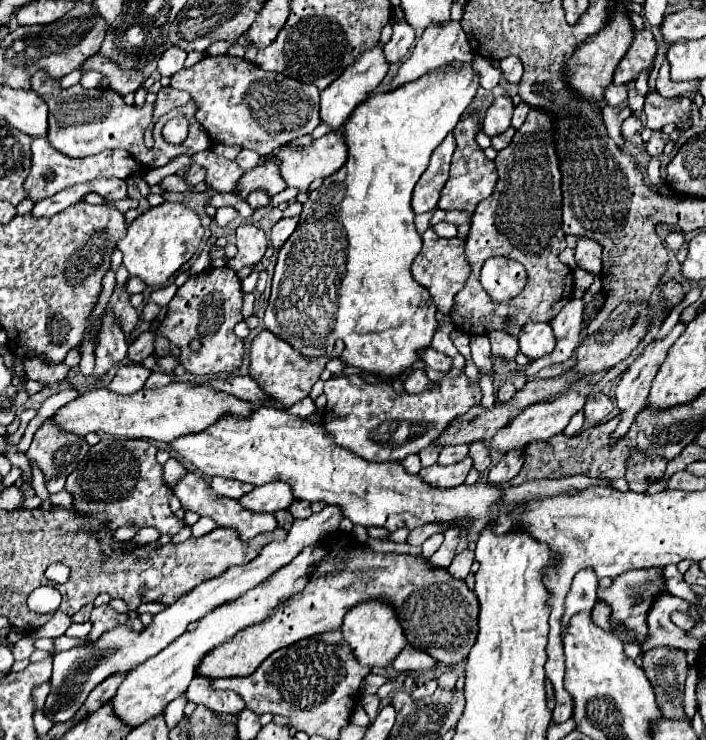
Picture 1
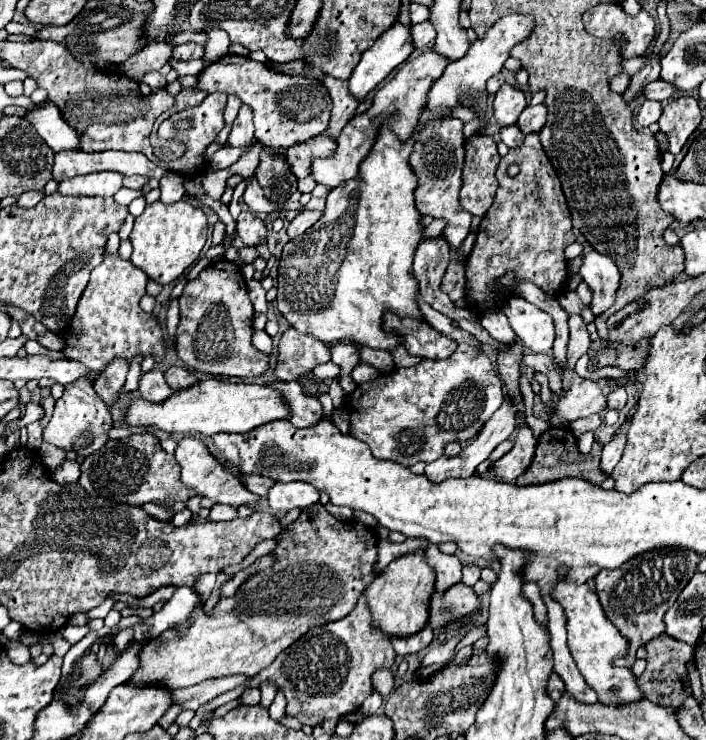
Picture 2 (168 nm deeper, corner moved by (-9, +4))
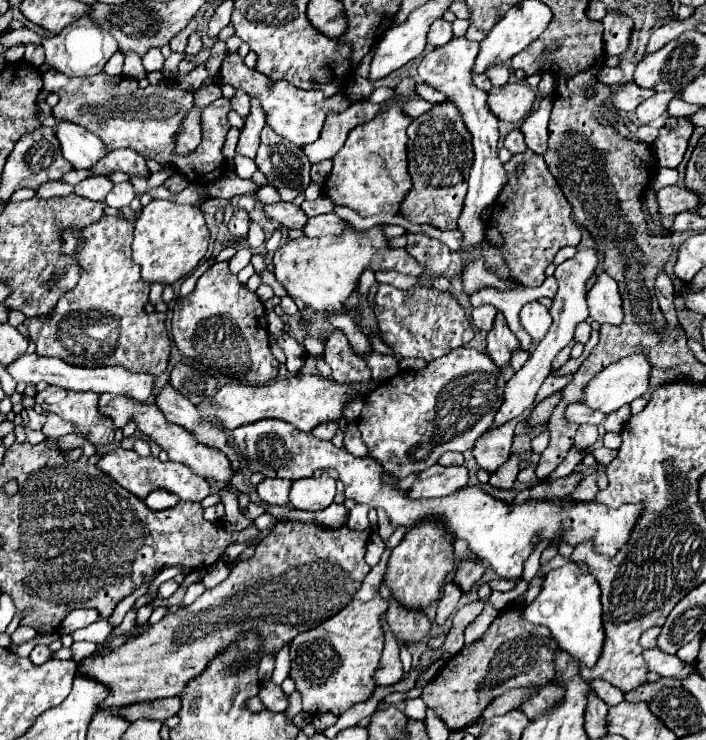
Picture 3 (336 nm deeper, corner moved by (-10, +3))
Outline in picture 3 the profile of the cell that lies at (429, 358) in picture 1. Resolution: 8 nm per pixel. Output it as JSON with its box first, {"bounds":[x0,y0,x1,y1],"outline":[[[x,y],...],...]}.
{"bounds":[374,284,474,362],"outline":[[[380,284],[374,304],[382,340],[394,350],[396,358],[424,358],[432,362],[454,348],[466,346],[474,338],[472,324],[466,320],[452,292],[422,288],[418,284],[412,292],[402,292],[394,286]]]}

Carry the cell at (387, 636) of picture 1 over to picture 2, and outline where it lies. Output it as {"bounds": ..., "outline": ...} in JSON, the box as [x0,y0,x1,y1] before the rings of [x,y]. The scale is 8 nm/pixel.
{"bounds":[365,549,435,637],"outline":[[[417,549],[415,553],[397,557],[365,589],[369,609],[375,617],[375,623],[389,637],[413,635],[419,629],[423,629],[429,619],[429,601],[431,601],[433,593],[435,593],[435,571],[427,565],[425,549]]]}

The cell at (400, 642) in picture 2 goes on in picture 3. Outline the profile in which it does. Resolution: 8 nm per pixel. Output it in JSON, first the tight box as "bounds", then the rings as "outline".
{"bounds":[386,598,432,646],"outline":[[[390,598],[390,608],[388,608],[388,614],[386,614],[386,622],[388,622],[392,634],[396,636],[396,640],[402,642],[404,646],[424,642],[424,638],[428,636],[430,626],[432,626],[424,612],[406,610],[394,598]]]}

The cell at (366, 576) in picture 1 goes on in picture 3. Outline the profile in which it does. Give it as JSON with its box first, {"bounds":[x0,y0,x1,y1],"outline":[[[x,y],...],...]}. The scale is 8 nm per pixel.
{"bounds":[78,520,370,708],"outline":[[[294,520],[278,522],[278,526],[270,530],[270,534],[256,546],[254,556],[242,564],[236,564],[230,576],[222,584],[206,590],[194,604],[178,608],[172,614],[166,614],[160,622],[152,624],[148,632],[136,638],[130,638],[122,646],[110,652],[102,652],[100,656],[92,654],[84,658],[78,664],[78,670],[108,686],[110,694],[100,706],[116,708],[116,706],[130,706],[130,704],[138,704],[146,700],[168,698],[168,696],[180,694],[180,690],[184,690],[188,680],[196,678],[196,674],[202,674],[202,670],[208,666],[208,662],[212,662],[212,658],[226,652],[248,632],[254,632],[260,636],[260,650],[256,652],[252,660],[242,658],[242,660],[232,662],[230,670],[236,672],[240,668],[246,668],[258,662],[264,654],[278,654],[300,632],[314,628],[322,624],[324,620],[332,618],[354,598],[364,576],[370,572],[370,566],[364,560],[368,538],[370,538],[370,530],[356,532],[356,530],[350,530],[348,526],[320,528],[314,524],[304,524],[304,522],[294,522]]]}

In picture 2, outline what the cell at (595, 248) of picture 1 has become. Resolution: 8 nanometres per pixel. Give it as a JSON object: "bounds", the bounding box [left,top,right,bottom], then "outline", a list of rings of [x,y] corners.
{"bounds":[579,251,621,317],"outline":[[[591,251],[583,257],[579,275],[593,291],[591,305],[589,305],[593,315],[595,317],[603,315],[615,303],[615,293],[617,293],[619,277],[621,277],[619,269],[613,265],[611,257],[603,257],[601,253]]]}

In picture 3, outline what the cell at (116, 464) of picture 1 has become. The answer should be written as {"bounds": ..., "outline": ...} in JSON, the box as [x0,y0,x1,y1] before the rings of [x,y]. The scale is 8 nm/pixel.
{"bounds":[96,448,210,502],"outline":[[[114,448],[112,452],[104,454],[104,456],[98,460],[96,468],[98,468],[100,472],[108,474],[110,478],[114,478],[114,482],[118,482],[118,486],[126,488],[128,492],[132,492],[132,494],[134,494],[136,498],[140,498],[140,500],[146,498],[152,490],[158,490],[158,488],[168,490],[168,492],[180,496],[182,500],[190,500],[190,502],[200,502],[200,500],[204,500],[204,498],[210,494],[208,482],[206,482],[204,478],[194,476],[188,466],[184,466],[184,464],[180,464],[180,462],[170,462],[170,460],[160,462],[160,460],[158,460],[156,456],[152,456],[152,454],[146,456],[146,458],[142,458],[142,456],[138,456],[134,450]]]}

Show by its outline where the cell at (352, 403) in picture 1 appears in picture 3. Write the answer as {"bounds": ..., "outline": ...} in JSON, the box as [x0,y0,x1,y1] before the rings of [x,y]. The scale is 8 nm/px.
{"bounds":[358,346,506,478],"outline":[[[468,346],[450,350],[446,356],[428,362],[426,368],[400,370],[396,376],[384,380],[380,386],[376,386],[376,390],[366,394],[364,408],[358,420],[362,442],[368,446],[370,456],[382,462],[382,466],[396,478],[404,478],[412,472],[422,472],[436,464],[448,450],[466,452],[474,448],[476,440],[492,426],[492,418],[502,404],[504,384],[506,378],[502,370],[488,358],[488,354],[482,354]]]}

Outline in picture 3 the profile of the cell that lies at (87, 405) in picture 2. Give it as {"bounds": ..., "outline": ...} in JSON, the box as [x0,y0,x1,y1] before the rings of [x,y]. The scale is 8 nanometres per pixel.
{"bounds":[36,386,116,448],"outline":[[[48,386],[44,392],[36,394],[36,402],[46,412],[54,412],[62,420],[72,422],[78,434],[96,448],[114,440],[116,426],[100,414],[96,392],[72,392],[58,386]]]}

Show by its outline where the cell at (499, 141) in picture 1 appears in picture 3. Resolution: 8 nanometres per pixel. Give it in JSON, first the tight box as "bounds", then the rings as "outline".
{"bounds":[504,130,526,154],"outline":[[[512,130],[508,132],[508,136],[504,138],[504,146],[512,152],[512,154],[518,154],[518,152],[524,152],[526,146],[524,146],[524,136],[520,130]]]}

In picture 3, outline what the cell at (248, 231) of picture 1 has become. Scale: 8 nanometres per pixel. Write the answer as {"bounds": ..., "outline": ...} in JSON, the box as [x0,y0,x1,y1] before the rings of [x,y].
{"bounds":[228,210,250,238],"outline":[[[236,210],[232,220],[228,222],[228,230],[232,232],[234,238],[246,238],[248,226],[250,226],[250,216],[248,216],[246,210]]]}

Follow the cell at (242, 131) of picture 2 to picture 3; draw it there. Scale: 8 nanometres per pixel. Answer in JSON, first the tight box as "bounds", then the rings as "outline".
{"bounds":[232,90,250,118],"outline":[[[236,90],[232,98],[232,110],[238,112],[242,118],[248,118],[248,106],[250,106],[250,96],[242,90]]]}

